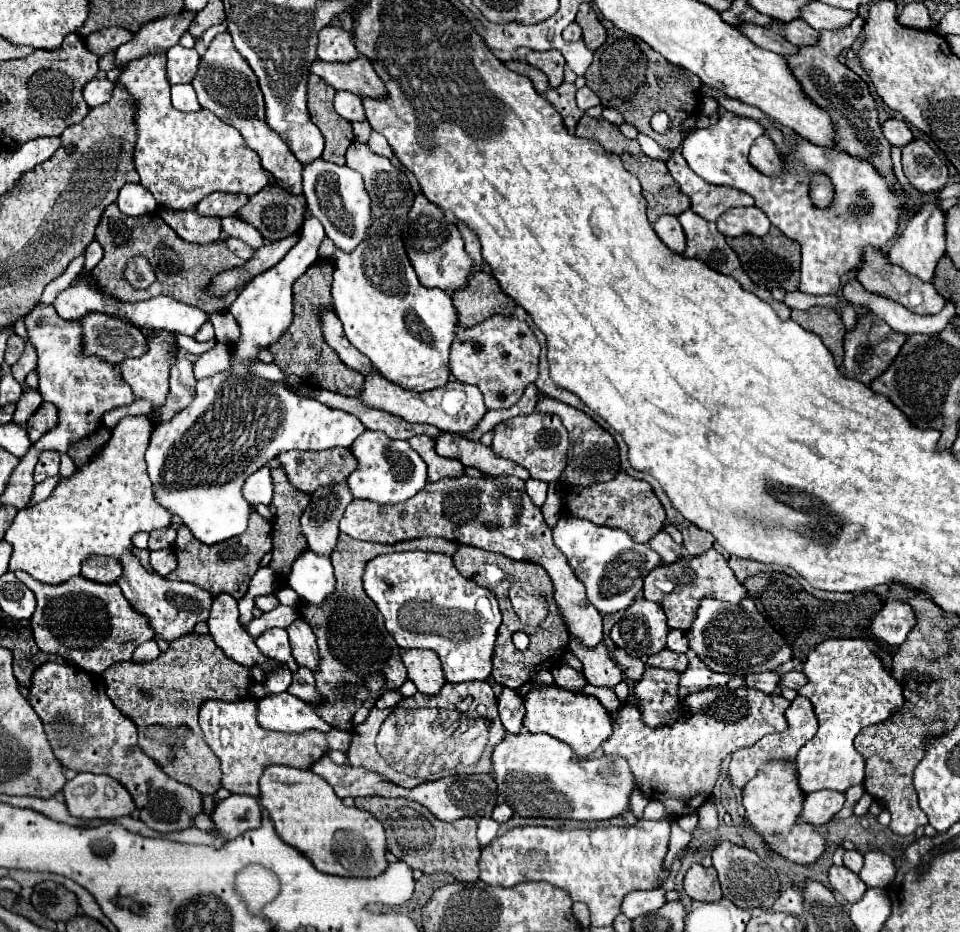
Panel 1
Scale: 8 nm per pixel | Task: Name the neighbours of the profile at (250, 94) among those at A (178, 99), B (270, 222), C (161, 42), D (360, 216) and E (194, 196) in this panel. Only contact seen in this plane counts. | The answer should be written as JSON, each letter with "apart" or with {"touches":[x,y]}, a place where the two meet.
{"A":{"touches":[196,94]},"B":{"touches":[285,190]},"C":"apart","D":{"touches":[302,179]},"E":{"touches":[244,141]}}

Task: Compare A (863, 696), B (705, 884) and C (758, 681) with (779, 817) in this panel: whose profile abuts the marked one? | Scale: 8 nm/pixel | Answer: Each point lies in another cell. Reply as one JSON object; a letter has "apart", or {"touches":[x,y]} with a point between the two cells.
{"A":{"touches":[798,777]},"B":"apart","C":"apart"}

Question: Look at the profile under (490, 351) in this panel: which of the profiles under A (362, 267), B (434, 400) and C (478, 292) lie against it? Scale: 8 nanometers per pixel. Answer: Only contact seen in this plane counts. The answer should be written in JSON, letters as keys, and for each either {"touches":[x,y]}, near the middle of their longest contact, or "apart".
{"A":{"touches":[450,350]},"B":{"touches":[479,391]},"C":{"touches":[485,319]}}

